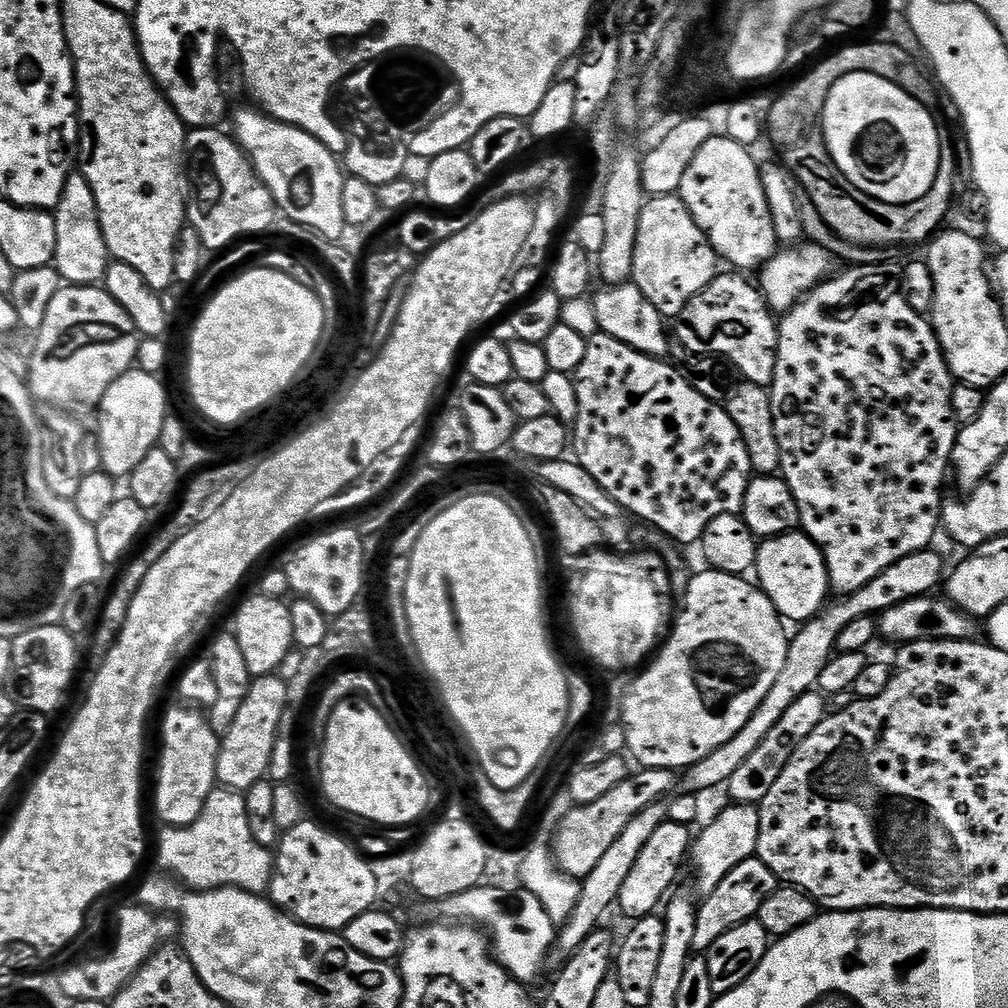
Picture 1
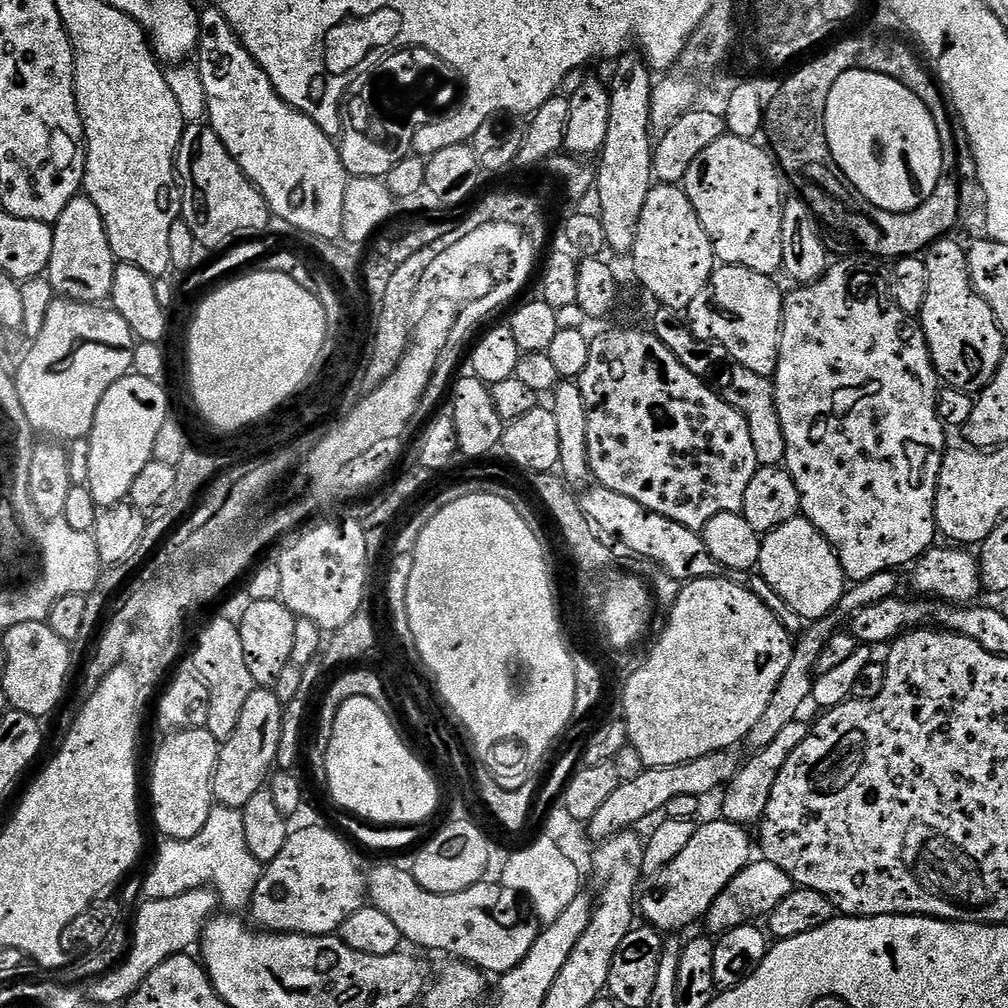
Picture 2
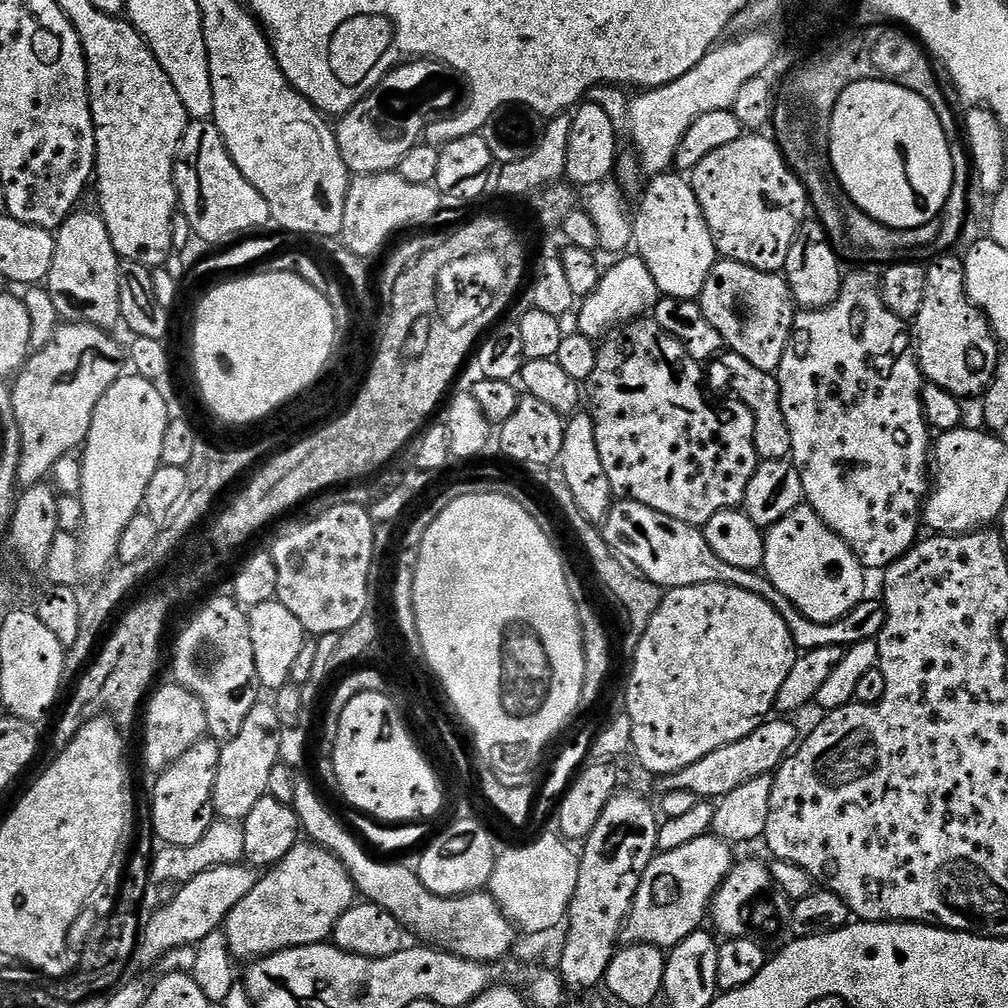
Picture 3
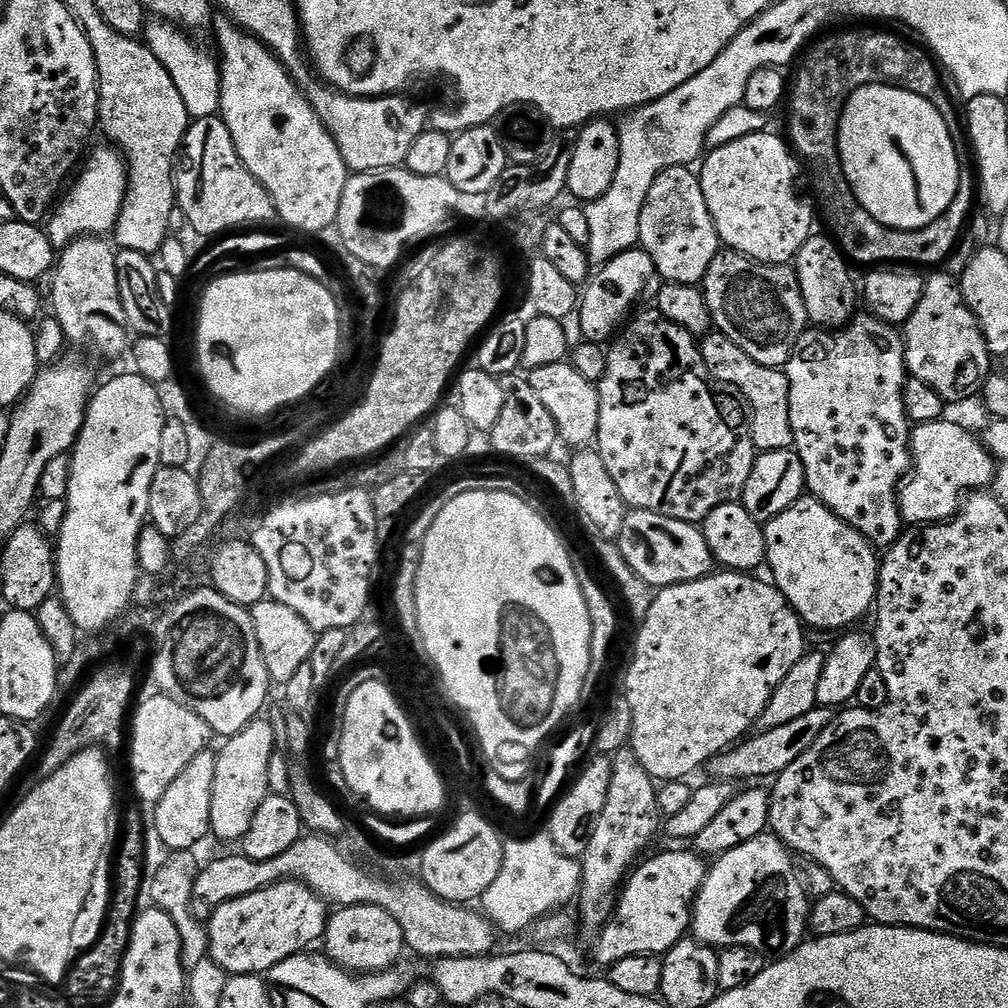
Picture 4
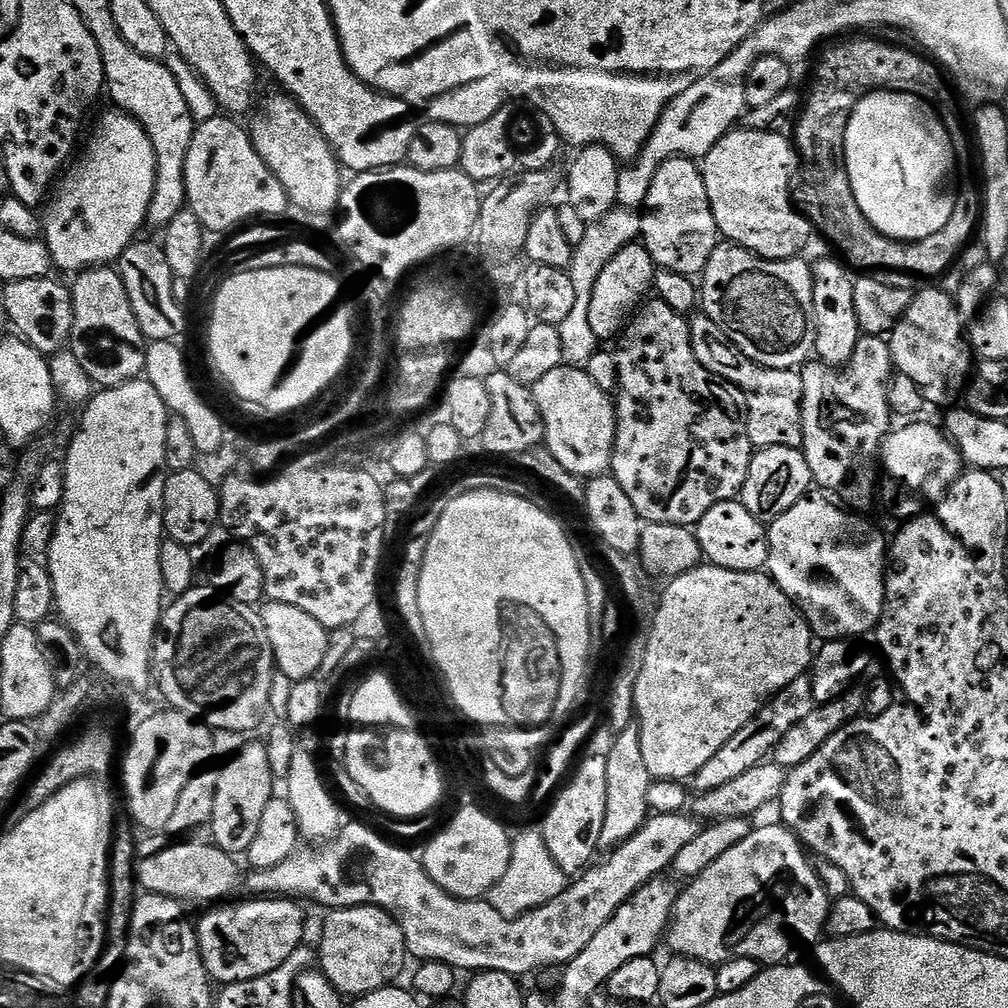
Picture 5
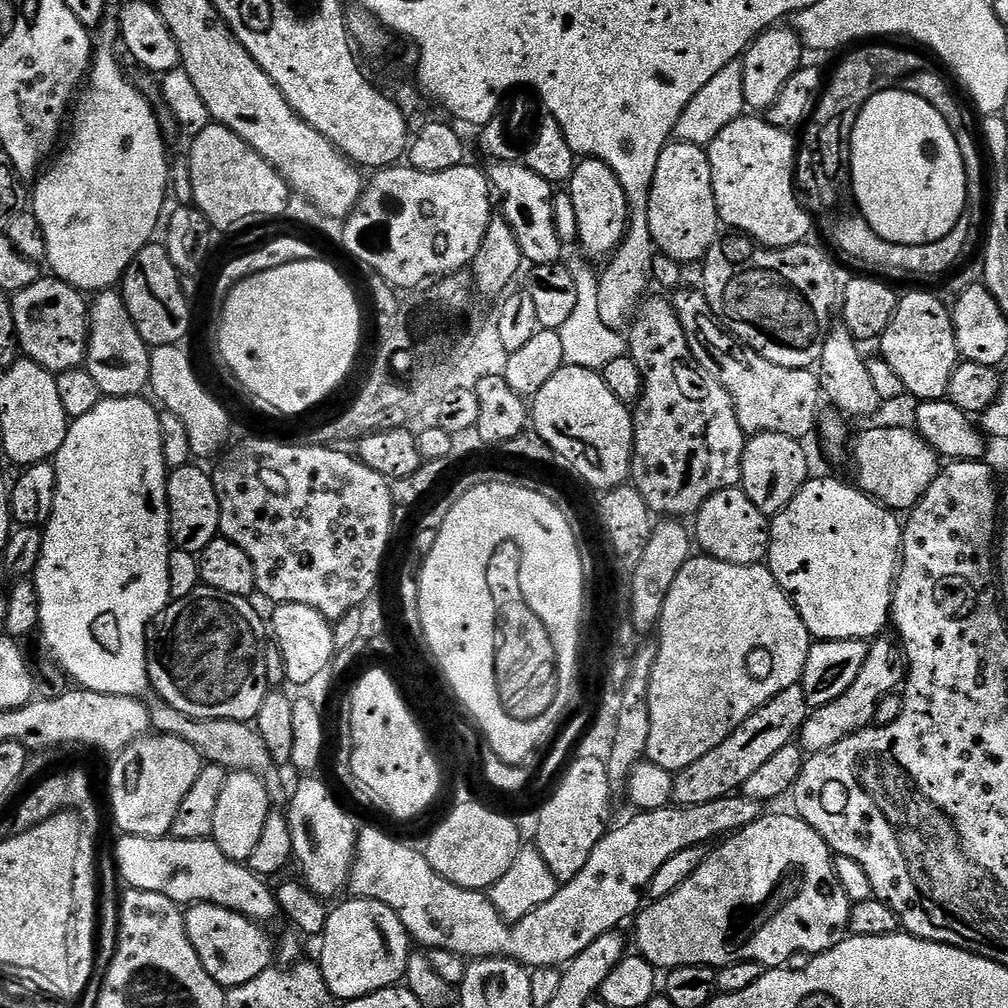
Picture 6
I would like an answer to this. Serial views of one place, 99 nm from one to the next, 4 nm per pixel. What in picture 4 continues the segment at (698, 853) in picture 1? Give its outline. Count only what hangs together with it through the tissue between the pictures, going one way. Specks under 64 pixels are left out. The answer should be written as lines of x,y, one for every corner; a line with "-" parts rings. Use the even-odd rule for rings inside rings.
692,850
660,852
651,856
629,875
616,901
616,911
608,919
608,925
595,937
596,949
592,956
604,970
631,956
663,957
689,935
692,908
696,904
696,895
704,885
705,861

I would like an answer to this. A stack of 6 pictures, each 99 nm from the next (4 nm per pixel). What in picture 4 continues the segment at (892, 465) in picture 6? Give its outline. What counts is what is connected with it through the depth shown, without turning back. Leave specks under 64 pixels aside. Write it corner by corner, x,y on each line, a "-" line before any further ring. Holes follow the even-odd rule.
951,418
935,420
918,424
912,430
912,467
910,475
900,485
898,493
900,497
900,516
908,526
927,526
930,524
942,524
951,520
960,511
962,501
973,490
984,490
988,483
996,476
998,461
990,455
988,447
984,445
979,435
971,436
960,424
955,424

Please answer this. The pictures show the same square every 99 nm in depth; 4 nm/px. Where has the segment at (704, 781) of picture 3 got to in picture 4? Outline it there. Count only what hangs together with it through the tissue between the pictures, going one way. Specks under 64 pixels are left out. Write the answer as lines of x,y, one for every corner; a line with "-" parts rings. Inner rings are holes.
818,706
810,710
810,714
802,714
802,718
786,722
786,726
774,726
759,731
758,736
751,735
737,746
721,752
713,760
708,761
706,772
709,772
712,775
709,777
716,782
737,782
736,780
764,782
760,780
766,779
767,776
775,778
782,770
786,770
786,766
790,766
790,762
798,762
798,758
802,758
802,754
806,754
806,750
810,750
810,746
818,742
822,730
826,730
826,726
830,726
833,719
833,709

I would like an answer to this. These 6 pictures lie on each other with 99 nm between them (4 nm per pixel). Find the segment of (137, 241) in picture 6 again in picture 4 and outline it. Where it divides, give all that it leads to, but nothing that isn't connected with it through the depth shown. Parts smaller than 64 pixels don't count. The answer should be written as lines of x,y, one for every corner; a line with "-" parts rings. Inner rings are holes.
107,147
91,149
90,155
83,161
75,177
76,185
74,180
49,215
46,231
53,248
63,250
68,244
81,240
83,236
104,238
115,229
128,193
128,165
115,147

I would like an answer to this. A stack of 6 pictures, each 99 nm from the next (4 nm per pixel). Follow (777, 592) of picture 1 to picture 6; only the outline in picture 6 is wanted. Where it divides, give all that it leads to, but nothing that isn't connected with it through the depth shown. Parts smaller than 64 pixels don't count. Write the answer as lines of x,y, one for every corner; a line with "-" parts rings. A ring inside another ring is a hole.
809,478
796,497
770,520
766,567
791,598
802,622
806,622
808,632
817,641
868,642
879,637
883,633
880,631
890,624
892,594
902,563
902,524
896,521
897,513
893,509
885,508
879,500
849,484

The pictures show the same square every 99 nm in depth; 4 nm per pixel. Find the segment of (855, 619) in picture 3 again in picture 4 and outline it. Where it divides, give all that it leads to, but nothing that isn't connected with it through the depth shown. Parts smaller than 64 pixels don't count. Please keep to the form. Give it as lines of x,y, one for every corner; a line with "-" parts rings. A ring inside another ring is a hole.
631,509
622,526
619,541
620,553
626,562
653,589
669,588
672,584
694,582
714,571
712,551
703,531
690,522
678,522
678,518
666,518
666,514
654,514
654,510

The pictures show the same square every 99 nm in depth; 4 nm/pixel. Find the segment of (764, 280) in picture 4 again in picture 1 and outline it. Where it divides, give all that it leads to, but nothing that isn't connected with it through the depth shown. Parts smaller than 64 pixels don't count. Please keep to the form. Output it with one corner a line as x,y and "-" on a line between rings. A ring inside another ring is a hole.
732,274
736,276
717,275
706,287
699,292
674,318
674,336
680,339
679,347
686,352
704,351
708,356
718,356
721,361
727,362
733,369
741,372
743,379
749,384
771,385
776,369
776,347
780,337
777,317
764,301
764,293
755,283
747,280
747,275

